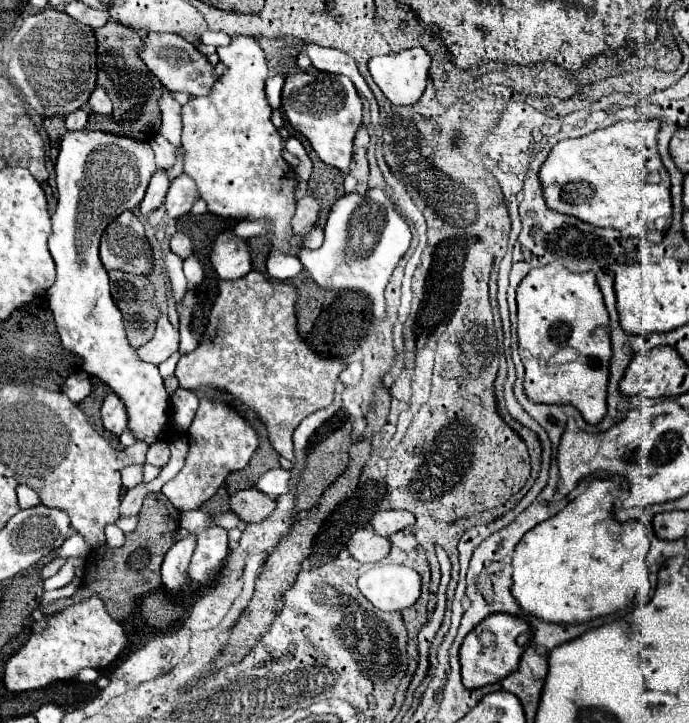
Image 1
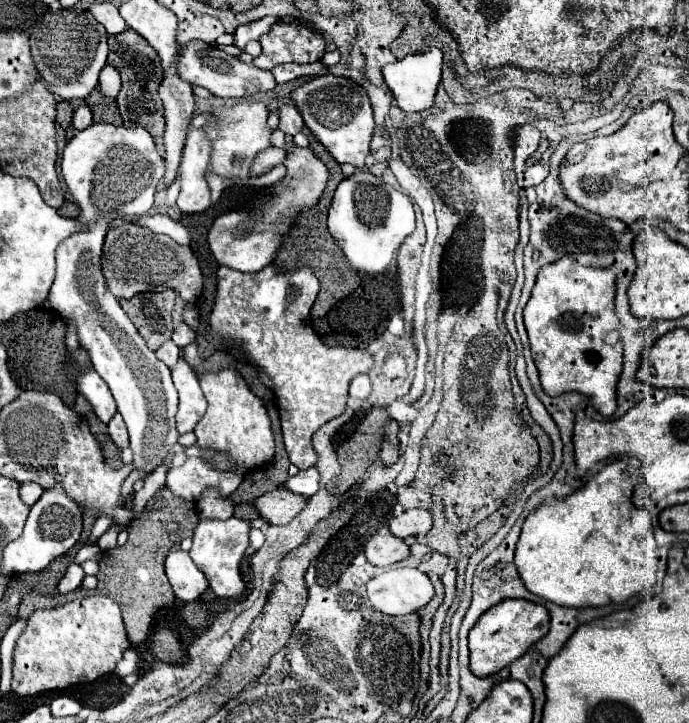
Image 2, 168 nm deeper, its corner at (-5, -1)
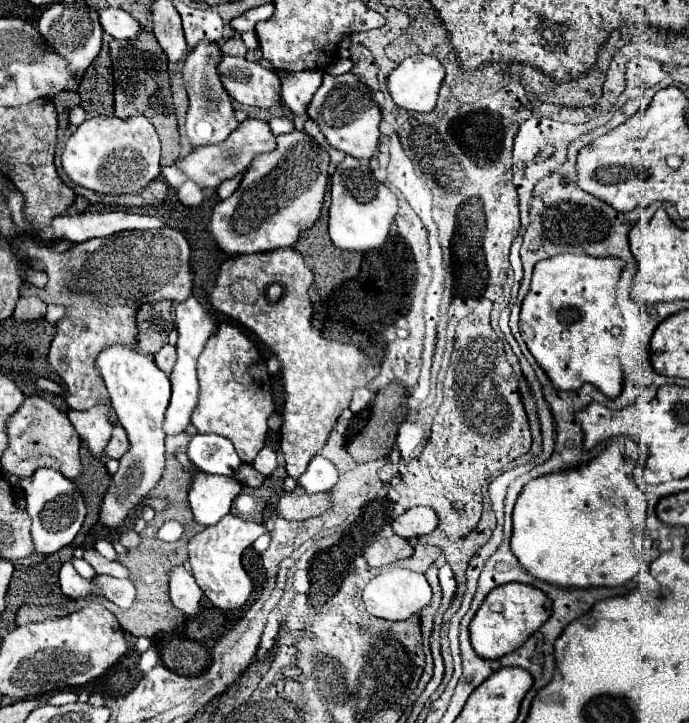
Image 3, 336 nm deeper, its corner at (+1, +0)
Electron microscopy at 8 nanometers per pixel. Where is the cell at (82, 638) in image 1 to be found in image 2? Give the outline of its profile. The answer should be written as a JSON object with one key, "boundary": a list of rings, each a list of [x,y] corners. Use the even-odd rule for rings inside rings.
{"boundary":[[[94,595],[76,599],[62,607],[34,611],[14,647],[12,691],[32,697],[44,691],[90,683],[112,673],[128,647],[130,641],[126,637],[120,607],[110,597]]]}

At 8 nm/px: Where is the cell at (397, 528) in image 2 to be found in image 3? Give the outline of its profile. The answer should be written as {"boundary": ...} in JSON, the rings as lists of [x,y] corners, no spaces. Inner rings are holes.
{"boundary":[[[426,506],[410,508],[392,522],[394,532],[402,538],[430,534],[436,526],[438,526],[438,516],[432,508],[426,508]]]}

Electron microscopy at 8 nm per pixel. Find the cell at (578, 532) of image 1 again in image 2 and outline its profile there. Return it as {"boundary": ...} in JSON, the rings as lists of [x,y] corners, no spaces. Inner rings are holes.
{"boundary":[[[620,457],[612,463],[608,463],[600,473],[596,473],[592,479],[588,479],[578,491],[574,491],[572,495],[566,495],[562,499],[548,499],[544,501],[540,507],[536,507],[536,511],[532,511],[524,525],[522,525],[522,531],[520,531],[520,537],[518,537],[518,543],[516,543],[516,557],[514,557],[514,563],[518,567],[518,573],[524,581],[524,585],[538,597],[544,597],[548,601],[554,601],[556,605],[562,605],[562,607],[596,607],[596,605],[608,605],[608,603],[622,603],[626,601],[628,597],[632,597],[634,593],[642,591],[642,589],[650,589],[654,587],[656,583],[656,539],[654,539],[654,527],[650,523],[650,513],[648,509],[644,507],[636,507],[632,503],[632,491],[634,491],[634,485],[636,485],[636,475],[632,475],[632,471],[638,471],[640,467],[640,461],[636,457]]]}

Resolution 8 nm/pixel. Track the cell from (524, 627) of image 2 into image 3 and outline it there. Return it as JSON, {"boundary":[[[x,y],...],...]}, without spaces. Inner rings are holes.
{"boundary":[[[504,584],[494,588],[470,622],[470,642],[474,652],[486,660],[498,660],[514,652],[550,618],[550,608],[550,598],[526,584]]]}

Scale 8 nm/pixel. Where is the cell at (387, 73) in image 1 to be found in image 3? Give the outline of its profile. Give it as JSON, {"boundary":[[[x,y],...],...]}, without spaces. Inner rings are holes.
{"boundary":[[[414,54],[402,60],[390,74],[388,74],[388,92],[394,100],[396,106],[404,110],[414,110],[414,112],[430,112],[436,106],[438,98],[438,88],[442,86],[444,80],[444,68],[442,64],[430,56],[430,54]]]}

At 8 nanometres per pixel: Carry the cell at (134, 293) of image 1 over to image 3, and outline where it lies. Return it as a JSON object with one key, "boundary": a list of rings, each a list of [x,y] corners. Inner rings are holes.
{"boundary":[[[170,300],[140,306],[136,314],[136,326],[138,326],[136,348],[140,352],[156,354],[168,342],[168,334],[174,328],[170,310],[172,310]]]}

